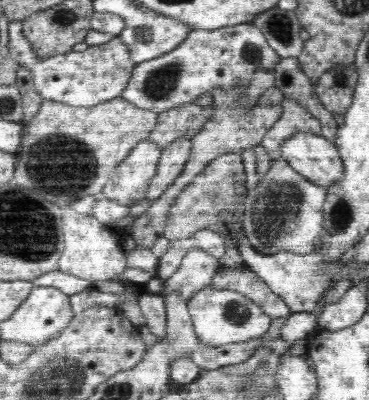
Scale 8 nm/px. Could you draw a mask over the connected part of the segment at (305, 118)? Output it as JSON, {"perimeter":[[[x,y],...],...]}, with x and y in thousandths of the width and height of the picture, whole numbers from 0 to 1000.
{"perimeter":[[[770,245],[759,265],[767,270],[764,285],[740,318],[724,328],[707,358],[734,398],[745,400],[764,390],[762,360],[772,348],[783,348],[783,340],[805,330],[864,335],[870,328],[870,305],[805,250]]]}

